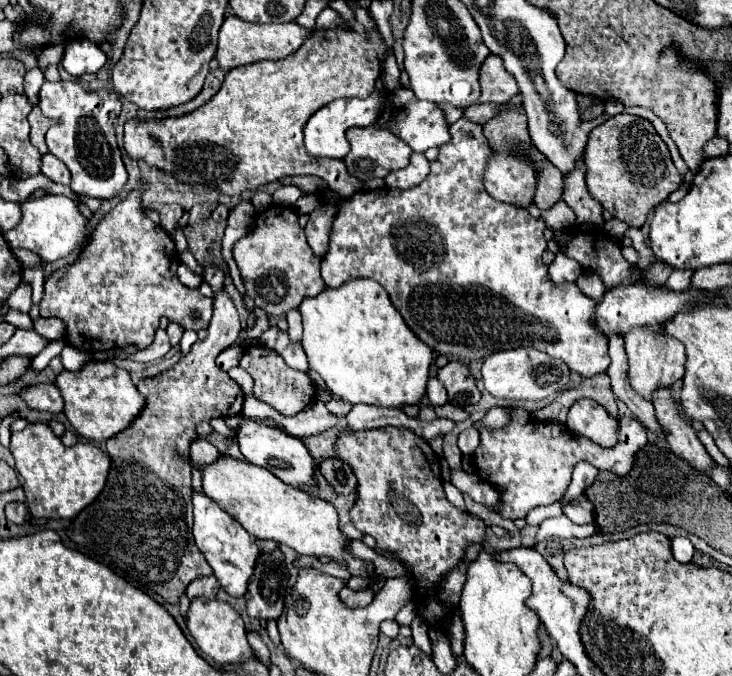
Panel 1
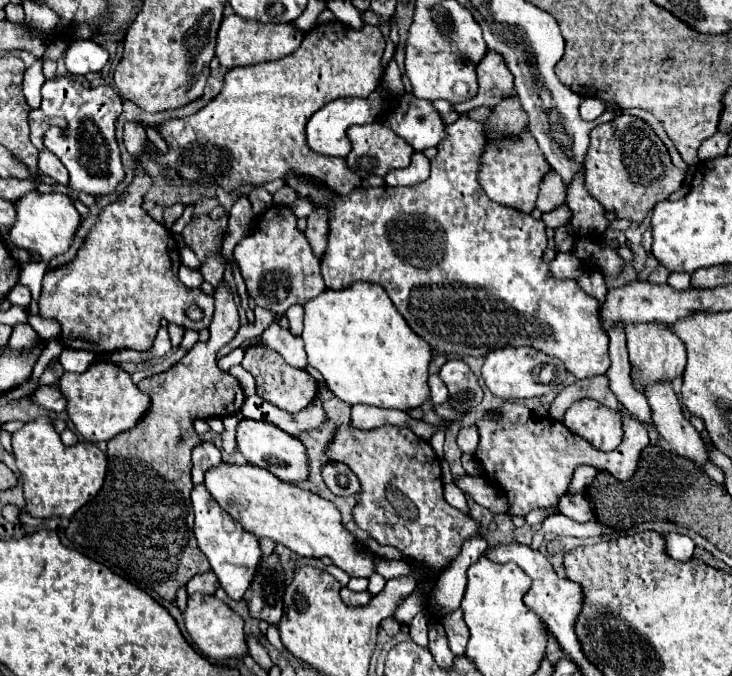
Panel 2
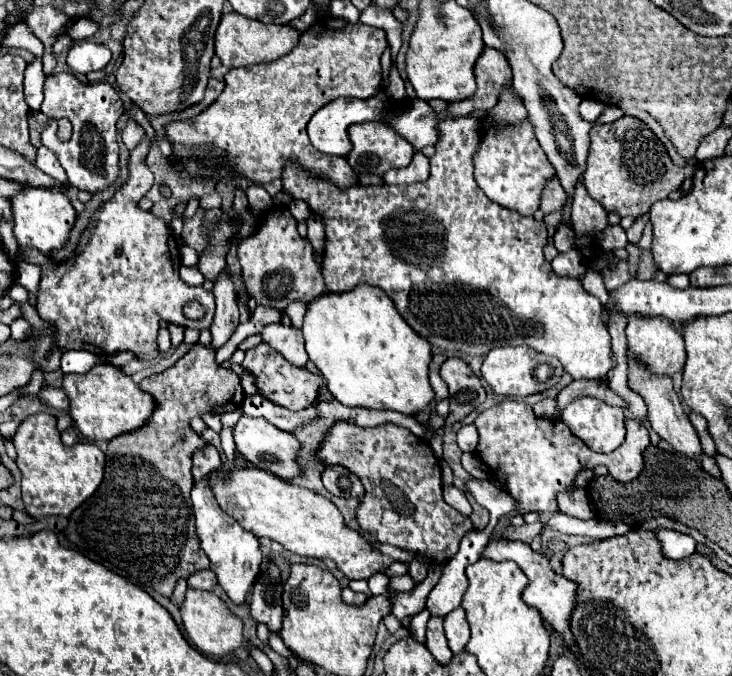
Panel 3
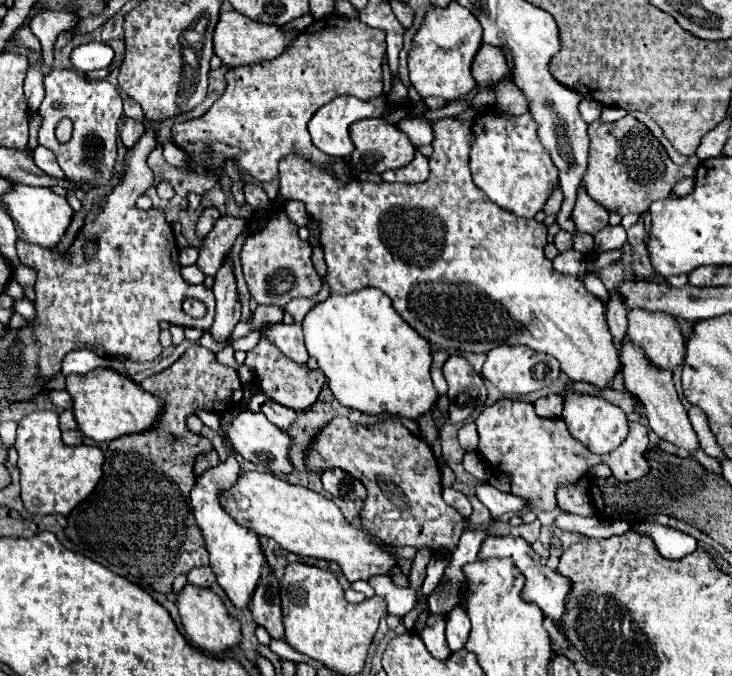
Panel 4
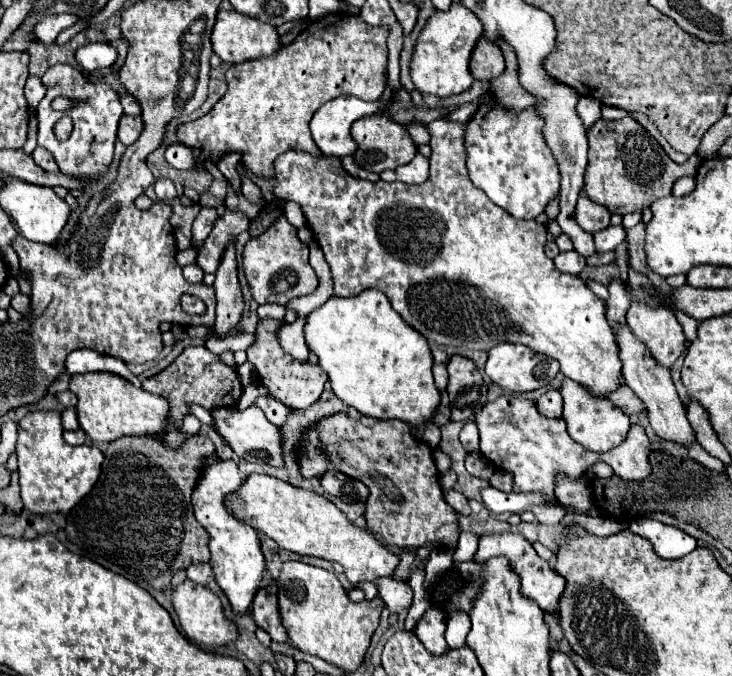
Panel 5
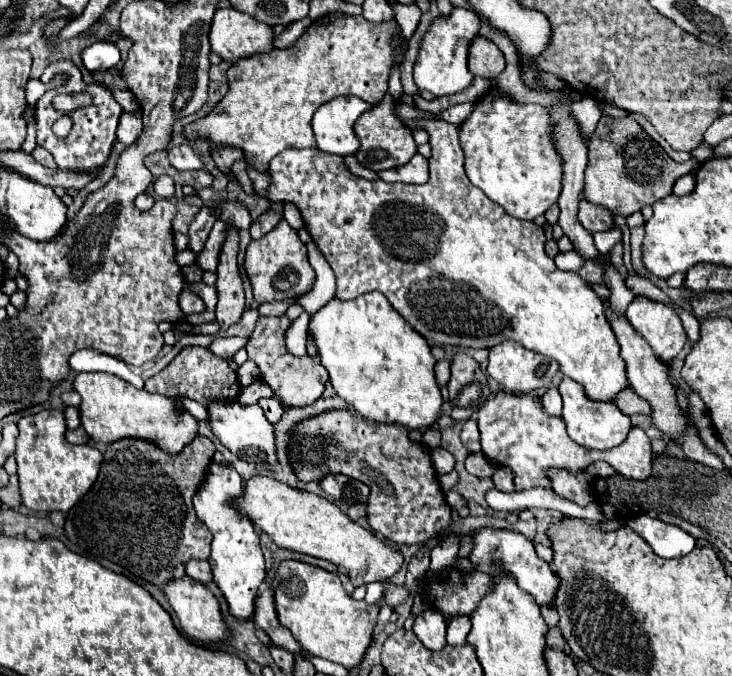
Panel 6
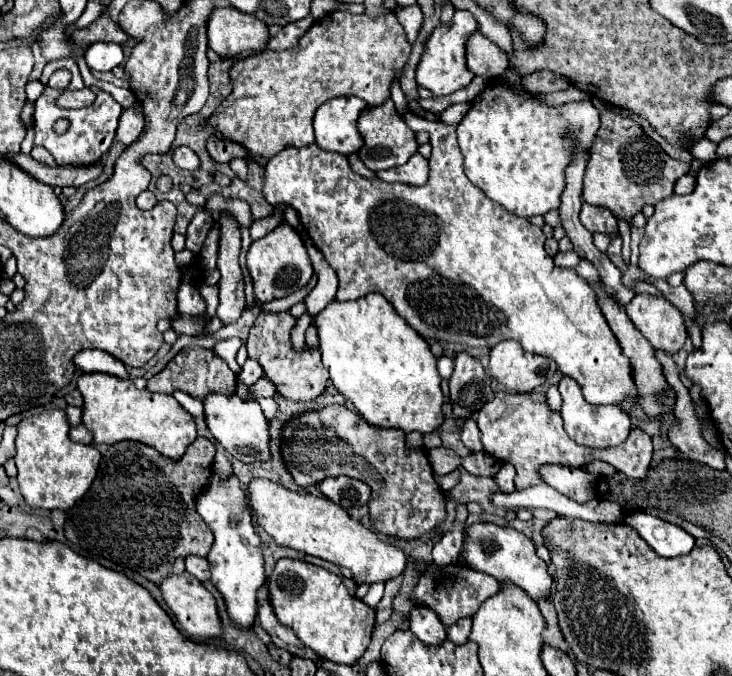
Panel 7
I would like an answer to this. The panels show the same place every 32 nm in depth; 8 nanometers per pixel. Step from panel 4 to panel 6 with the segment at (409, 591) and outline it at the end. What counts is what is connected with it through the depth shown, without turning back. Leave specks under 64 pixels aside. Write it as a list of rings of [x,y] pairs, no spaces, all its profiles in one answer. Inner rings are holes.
[[[384,582],[384,596],[388,598],[390,606],[394,608],[396,604],[401,604],[407,598],[408,592],[404,585],[390,584],[390,582]]]

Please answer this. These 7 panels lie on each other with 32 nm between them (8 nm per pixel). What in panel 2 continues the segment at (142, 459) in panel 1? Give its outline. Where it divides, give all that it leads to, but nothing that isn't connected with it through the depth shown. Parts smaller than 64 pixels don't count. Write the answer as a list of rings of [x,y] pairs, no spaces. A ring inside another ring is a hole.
[[[222,280],[214,290],[214,298],[216,298],[216,310],[210,324],[210,340],[196,342],[188,350],[188,354],[180,362],[176,362],[170,370],[138,382],[138,388],[150,396],[152,406],[144,416],[144,420],[140,422],[140,426],[108,440],[108,450],[106,450],[108,470],[106,470],[104,486],[88,504],[84,504],[70,518],[70,524],[66,528],[68,540],[72,540],[78,546],[76,550],[80,550],[84,556],[104,564],[106,568],[120,574],[122,578],[126,578],[128,582],[132,582],[142,590],[154,590],[166,600],[174,600],[176,590],[182,584],[186,584],[192,576],[210,570],[208,558],[198,548],[194,536],[194,512],[190,502],[190,492],[194,484],[190,478],[190,468],[192,468],[190,454],[192,448],[198,446],[202,440],[192,428],[192,420],[206,418],[206,416],[236,414],[244,402],[244,390],[240,382],[230,372],[220,370],[216,364],[218,350],[234,338],[240,326],[232,288]]]

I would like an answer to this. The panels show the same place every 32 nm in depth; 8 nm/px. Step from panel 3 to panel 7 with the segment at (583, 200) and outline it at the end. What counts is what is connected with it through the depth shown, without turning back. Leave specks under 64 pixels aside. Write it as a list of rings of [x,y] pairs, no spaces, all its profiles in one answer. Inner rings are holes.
[[[582,202],[580,222],[590,232],[600,232],[600,234],[608,234],[608,236],[618,234],[618,220],[612,216],[612,212],[608,212],[608,208],[600,208],[600,206]]]

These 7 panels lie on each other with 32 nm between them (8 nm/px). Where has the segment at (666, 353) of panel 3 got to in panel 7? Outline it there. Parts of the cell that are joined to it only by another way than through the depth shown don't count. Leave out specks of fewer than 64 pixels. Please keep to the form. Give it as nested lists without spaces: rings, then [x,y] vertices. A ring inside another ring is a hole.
[[[636,294],[626,304],[626,312],[654,348],[674,354],[684,346],[686,342],[684,318],[680,310],[666,298]]]

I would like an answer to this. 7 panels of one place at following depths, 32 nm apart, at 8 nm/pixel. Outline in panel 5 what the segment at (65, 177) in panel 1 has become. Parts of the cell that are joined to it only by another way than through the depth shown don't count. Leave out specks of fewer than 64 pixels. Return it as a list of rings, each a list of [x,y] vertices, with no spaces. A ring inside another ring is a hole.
[[[36,148],[34,152],[32,152],[32,158],[36,160],[36,164],[40,164],[44,170],[48,170],[48,172],[60,172],[58,168],[56,168],[56,162],[52,160],[52,154],[46,150],[46,148]]]

